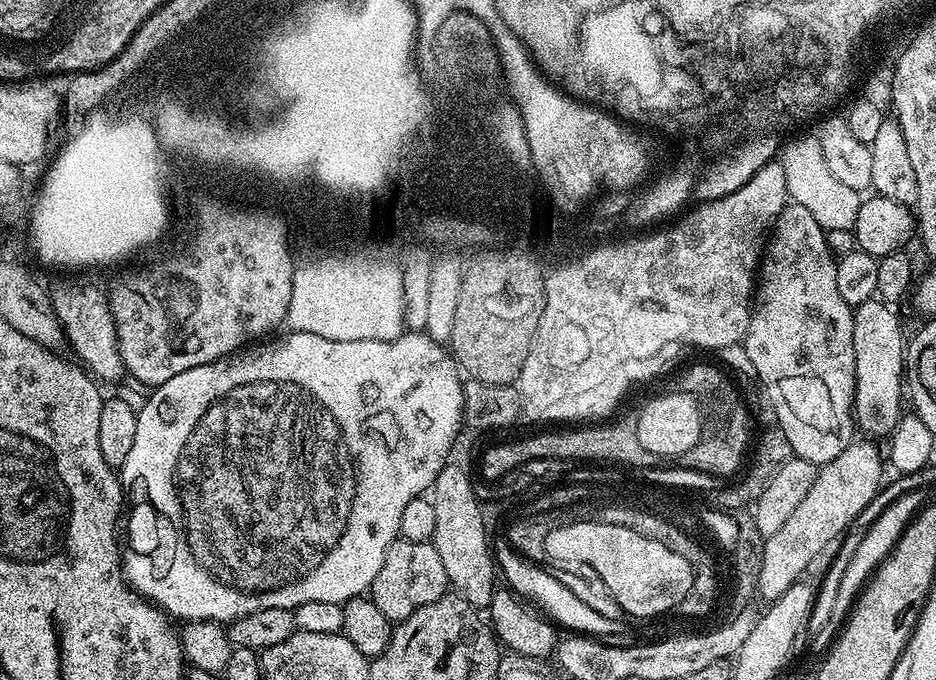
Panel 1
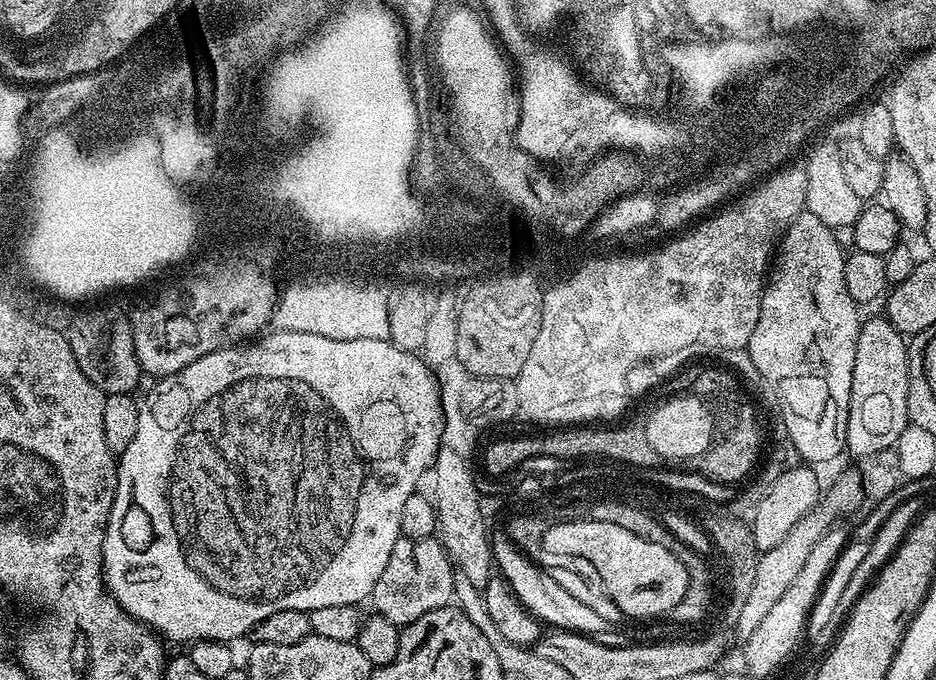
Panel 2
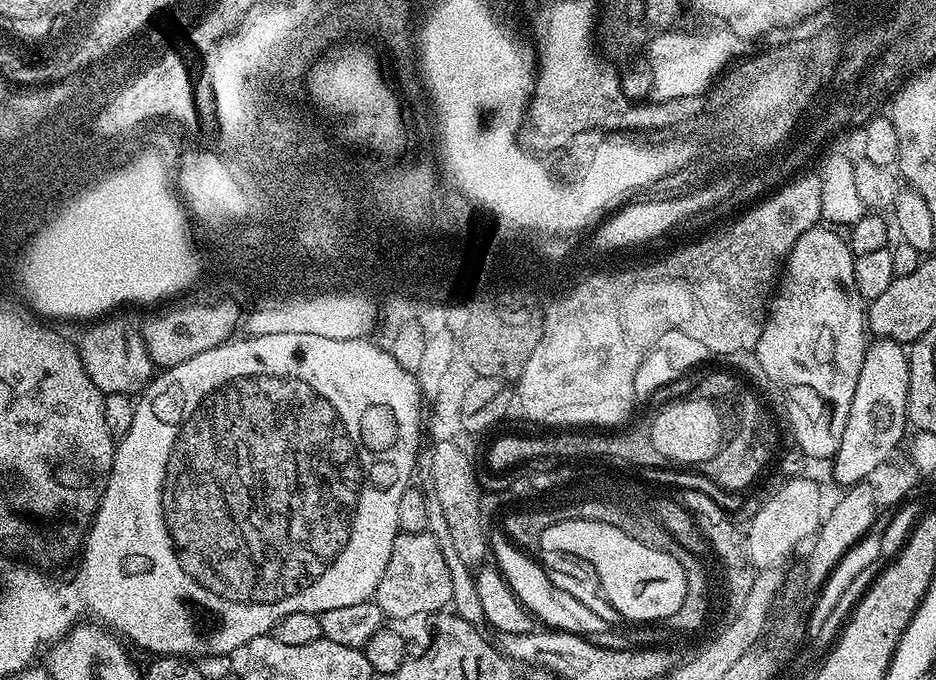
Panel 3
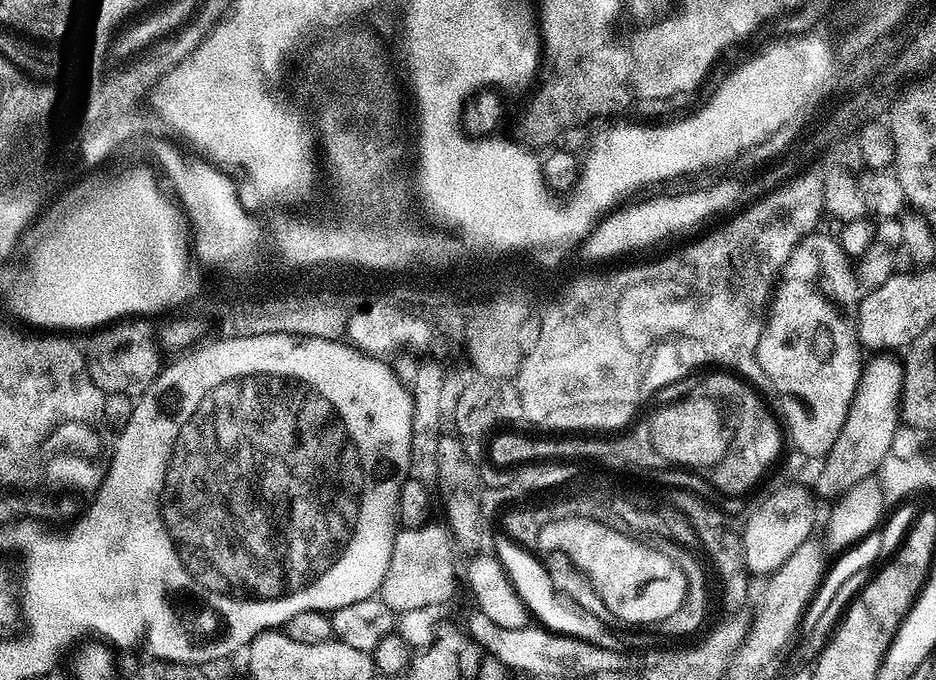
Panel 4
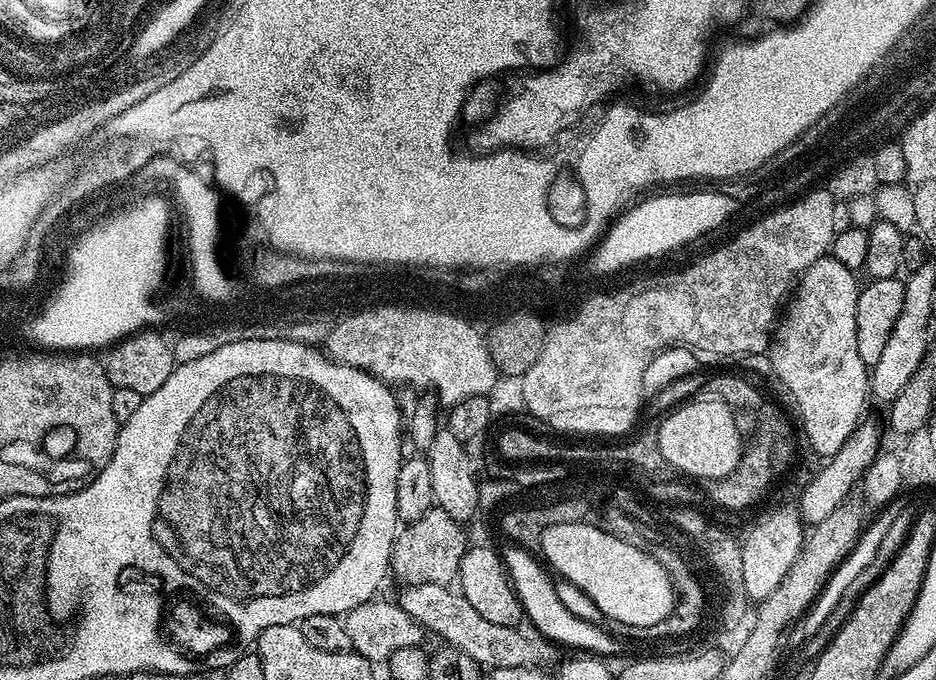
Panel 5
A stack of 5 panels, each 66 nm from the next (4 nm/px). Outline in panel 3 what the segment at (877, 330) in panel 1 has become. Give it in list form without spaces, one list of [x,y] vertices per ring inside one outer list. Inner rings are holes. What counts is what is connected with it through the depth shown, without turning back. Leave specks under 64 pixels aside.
[[[879,338],[871,342],[873,344],[865,352],[863,349],[862,359],[855,369],[846,430],[842,430],[842,442],[830,464],[833,478],[843,486],[856,484],[870,470],[893,459],[895,452],[892,451],[899,446],[908,424],[908,352],[905,345],[897,340]]]

